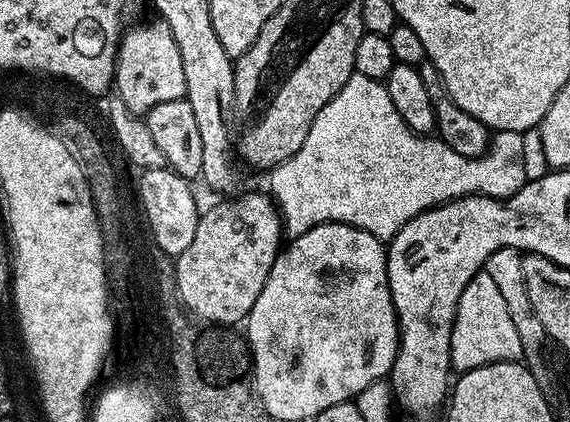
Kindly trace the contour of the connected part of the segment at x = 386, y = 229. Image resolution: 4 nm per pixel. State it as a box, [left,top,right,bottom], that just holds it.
[270,72,530,242]

